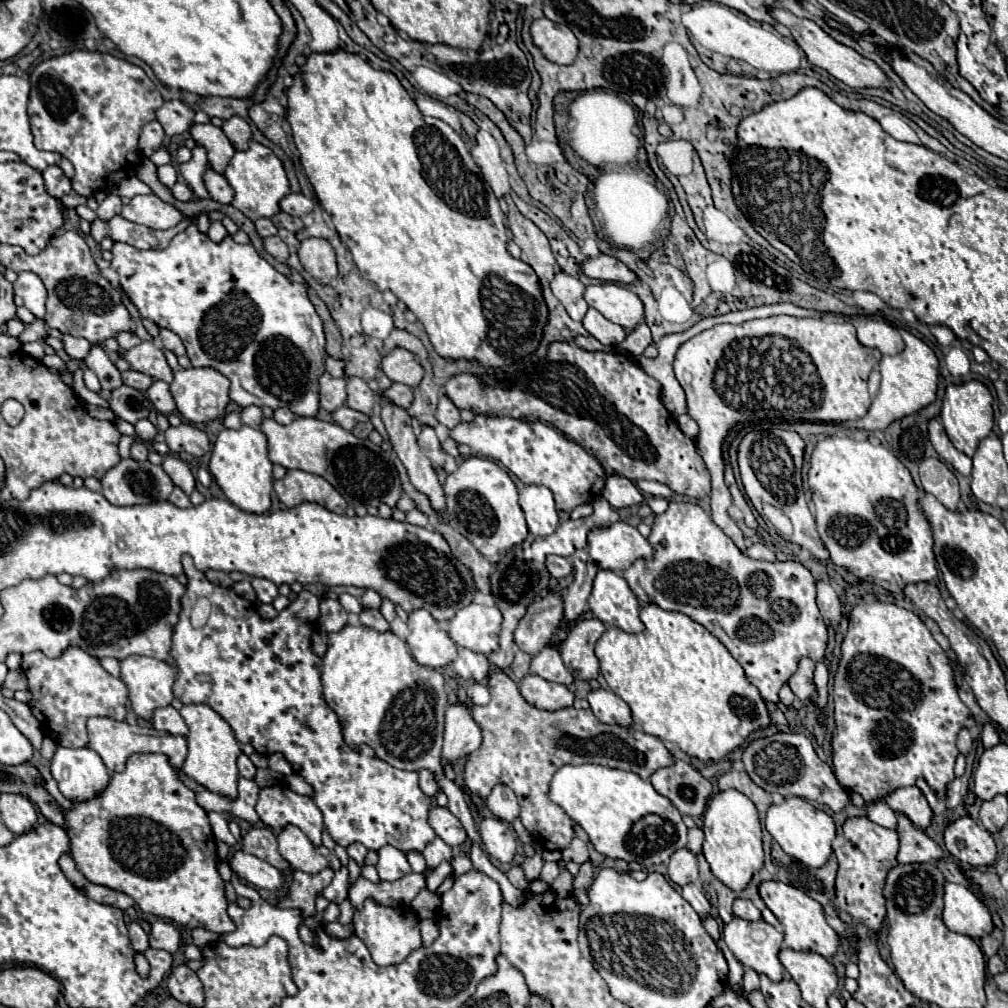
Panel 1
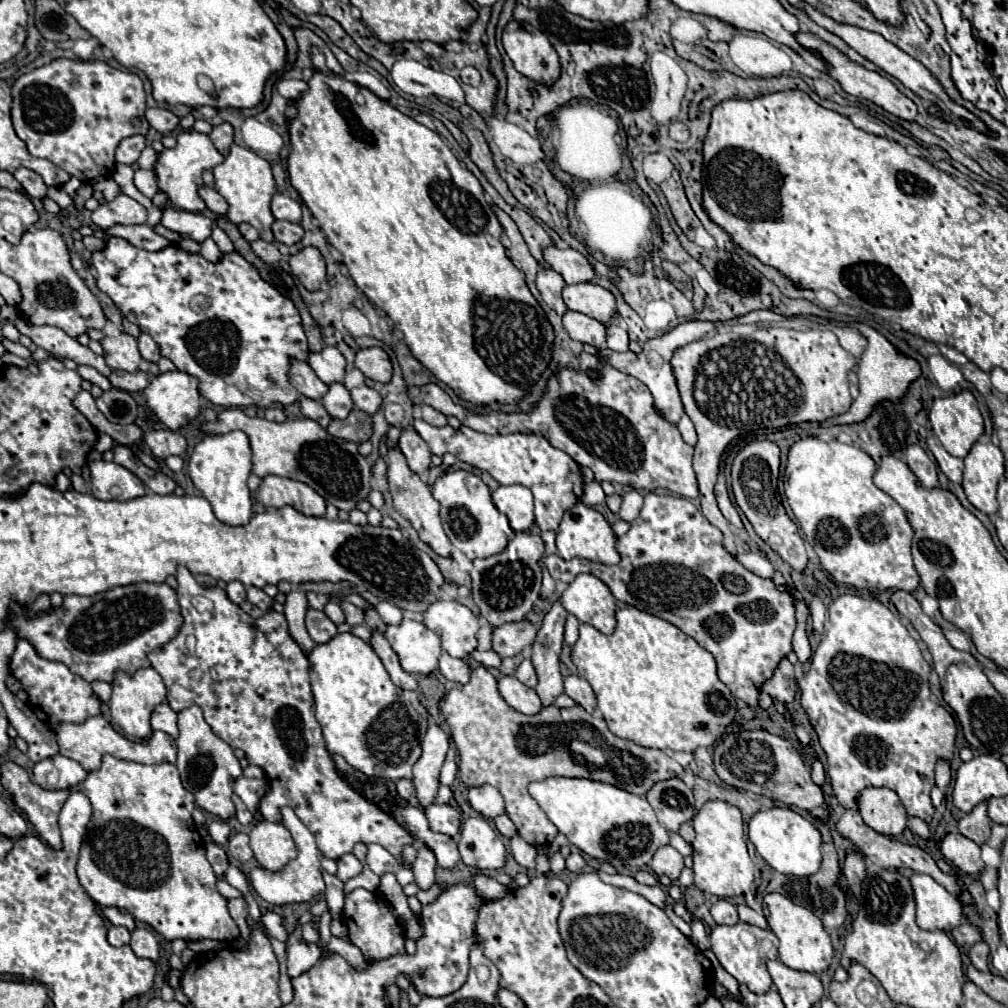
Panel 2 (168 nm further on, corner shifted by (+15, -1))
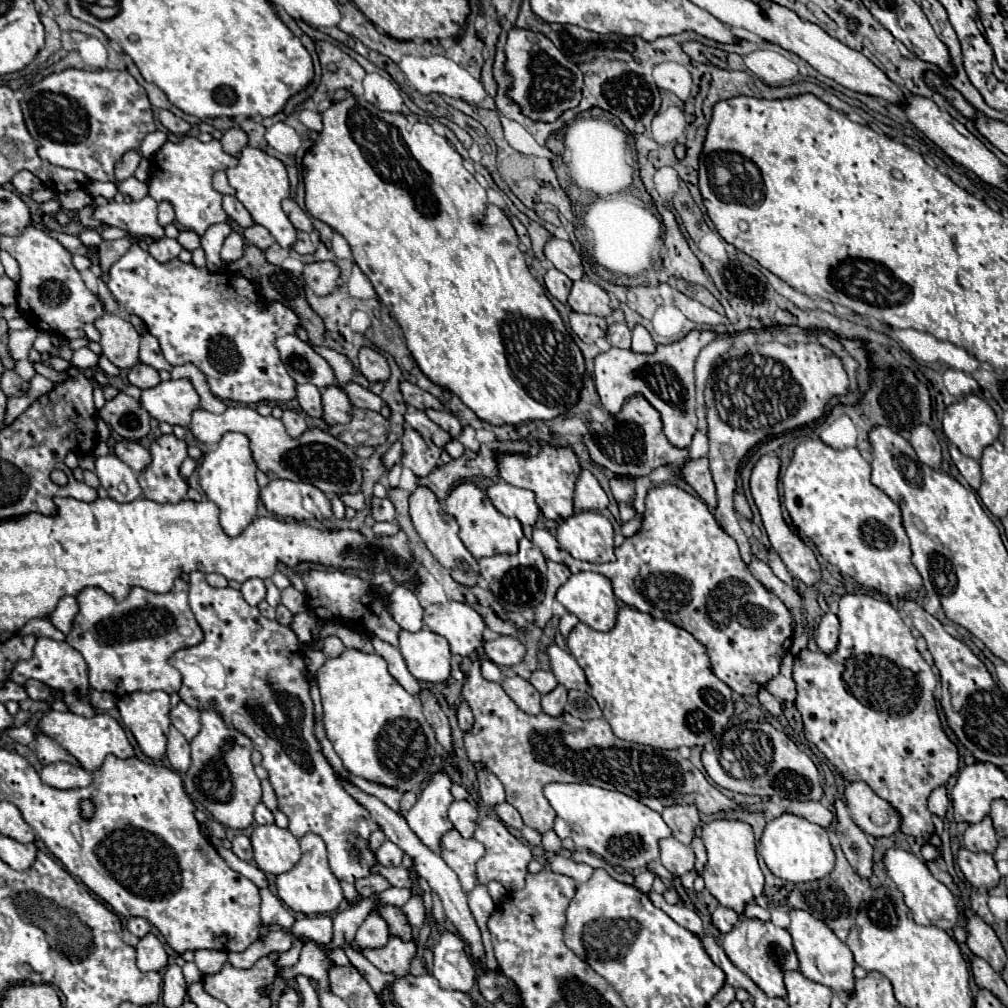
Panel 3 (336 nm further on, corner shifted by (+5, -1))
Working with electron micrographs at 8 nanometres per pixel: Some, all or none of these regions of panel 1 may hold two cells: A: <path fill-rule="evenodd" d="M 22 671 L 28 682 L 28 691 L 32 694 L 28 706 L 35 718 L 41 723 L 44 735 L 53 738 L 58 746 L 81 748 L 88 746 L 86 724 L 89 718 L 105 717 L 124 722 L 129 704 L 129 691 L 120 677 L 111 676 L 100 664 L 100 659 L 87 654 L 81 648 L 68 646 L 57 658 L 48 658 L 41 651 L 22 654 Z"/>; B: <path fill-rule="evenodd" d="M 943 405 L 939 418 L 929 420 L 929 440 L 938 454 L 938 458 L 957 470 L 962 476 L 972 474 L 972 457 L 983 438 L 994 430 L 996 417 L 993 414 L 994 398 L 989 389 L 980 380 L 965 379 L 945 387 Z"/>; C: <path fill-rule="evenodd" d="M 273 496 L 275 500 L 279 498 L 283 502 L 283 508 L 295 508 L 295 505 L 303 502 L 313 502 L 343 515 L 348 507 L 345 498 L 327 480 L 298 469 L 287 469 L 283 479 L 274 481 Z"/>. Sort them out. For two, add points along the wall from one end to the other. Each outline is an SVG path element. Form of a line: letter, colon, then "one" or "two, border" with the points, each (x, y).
A: one
B: two, border (939, 418), (948, 439), (960, 451), (971, 457)
C: one

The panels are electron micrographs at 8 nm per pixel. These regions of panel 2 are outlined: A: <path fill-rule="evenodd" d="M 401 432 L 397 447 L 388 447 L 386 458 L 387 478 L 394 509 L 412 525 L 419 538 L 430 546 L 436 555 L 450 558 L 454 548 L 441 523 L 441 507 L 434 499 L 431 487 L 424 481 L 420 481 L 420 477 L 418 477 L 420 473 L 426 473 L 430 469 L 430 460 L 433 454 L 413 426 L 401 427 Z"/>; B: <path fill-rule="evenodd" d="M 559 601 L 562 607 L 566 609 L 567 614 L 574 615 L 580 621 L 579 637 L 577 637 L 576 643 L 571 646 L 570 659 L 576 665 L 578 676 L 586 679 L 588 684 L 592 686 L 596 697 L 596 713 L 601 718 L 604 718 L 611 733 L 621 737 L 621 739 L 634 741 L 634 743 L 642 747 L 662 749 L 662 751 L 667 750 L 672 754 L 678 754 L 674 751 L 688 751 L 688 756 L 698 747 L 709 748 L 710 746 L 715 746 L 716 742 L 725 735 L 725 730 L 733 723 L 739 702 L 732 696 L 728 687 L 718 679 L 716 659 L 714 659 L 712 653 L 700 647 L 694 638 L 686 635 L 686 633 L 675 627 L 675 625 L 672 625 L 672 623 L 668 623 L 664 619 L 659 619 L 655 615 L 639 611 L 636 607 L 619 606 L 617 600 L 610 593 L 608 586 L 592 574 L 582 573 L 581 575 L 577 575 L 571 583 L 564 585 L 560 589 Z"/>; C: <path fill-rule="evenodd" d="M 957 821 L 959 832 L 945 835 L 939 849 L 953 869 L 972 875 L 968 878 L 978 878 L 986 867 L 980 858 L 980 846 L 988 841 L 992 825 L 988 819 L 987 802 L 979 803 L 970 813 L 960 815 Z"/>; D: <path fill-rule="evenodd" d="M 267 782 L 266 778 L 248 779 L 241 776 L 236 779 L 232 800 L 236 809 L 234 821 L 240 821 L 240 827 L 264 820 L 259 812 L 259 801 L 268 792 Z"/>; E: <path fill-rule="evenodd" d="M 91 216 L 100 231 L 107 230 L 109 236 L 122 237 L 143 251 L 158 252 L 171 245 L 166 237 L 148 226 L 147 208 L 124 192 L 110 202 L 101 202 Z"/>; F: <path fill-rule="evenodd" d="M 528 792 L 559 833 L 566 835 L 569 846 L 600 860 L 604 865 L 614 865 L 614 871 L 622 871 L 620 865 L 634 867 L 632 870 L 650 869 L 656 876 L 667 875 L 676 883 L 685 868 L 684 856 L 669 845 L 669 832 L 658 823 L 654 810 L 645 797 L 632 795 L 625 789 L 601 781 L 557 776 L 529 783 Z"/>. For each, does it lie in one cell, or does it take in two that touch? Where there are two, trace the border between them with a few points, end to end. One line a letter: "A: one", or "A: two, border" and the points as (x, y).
A: two, border (396, 447), (403, 454), (406, 464), (417, 475)
B: two, border (618, 605), (614, 613), (615, 627), (609, 634), (601, 632), (591, 624), (581, 624)
C: two, border (959, 833), (967, 836), (979, 846)
D: two, border (234, 794), (242, 801), (255, 820)
E: two, border (146, 224), (116, 224), (107, 230)
F: two, border (668, 845), (662, 845), (651, 856), (648, 868)

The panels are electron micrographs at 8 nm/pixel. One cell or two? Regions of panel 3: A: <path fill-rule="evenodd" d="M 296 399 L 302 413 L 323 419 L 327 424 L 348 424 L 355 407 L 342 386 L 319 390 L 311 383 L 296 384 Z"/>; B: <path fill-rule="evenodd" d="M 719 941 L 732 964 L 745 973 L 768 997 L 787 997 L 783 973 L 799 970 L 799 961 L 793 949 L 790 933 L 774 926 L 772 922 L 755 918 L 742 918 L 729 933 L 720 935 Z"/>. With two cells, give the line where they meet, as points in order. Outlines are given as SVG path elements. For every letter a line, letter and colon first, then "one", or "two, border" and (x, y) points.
A: two, border (321, 390), (320, 400), (323, 406), (323, 418)
B: one

